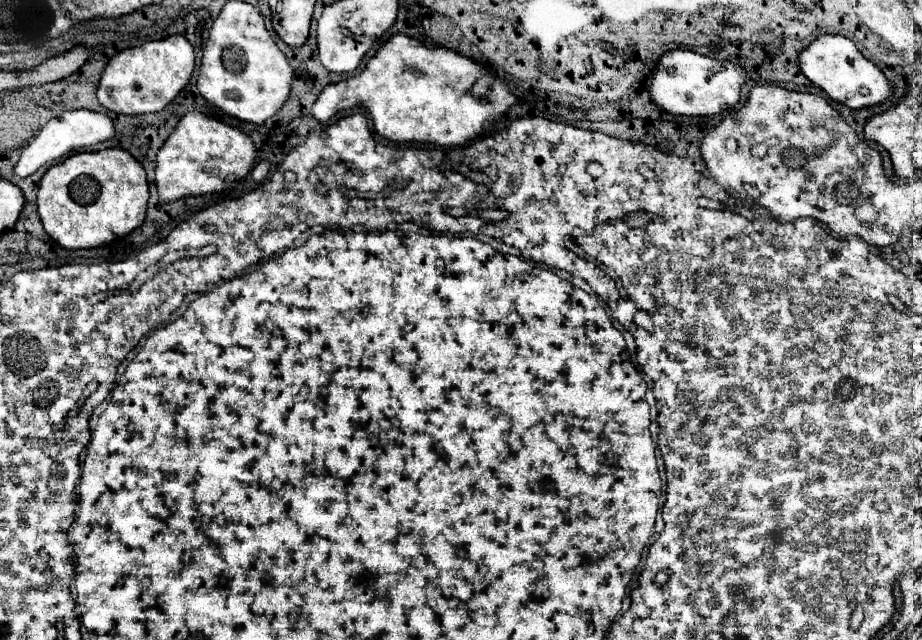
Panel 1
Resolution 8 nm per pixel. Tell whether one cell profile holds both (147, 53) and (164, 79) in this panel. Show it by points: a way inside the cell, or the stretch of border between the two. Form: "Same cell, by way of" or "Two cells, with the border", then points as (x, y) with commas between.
Same cell, by way of (162, 65)

